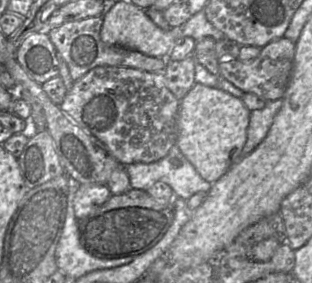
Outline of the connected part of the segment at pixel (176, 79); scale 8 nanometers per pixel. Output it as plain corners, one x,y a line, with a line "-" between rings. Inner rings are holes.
188,56
181,61
166,59
163,74
166,87
178,100
182,100
195,85
195,60
193,56

